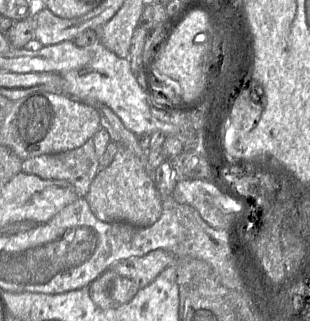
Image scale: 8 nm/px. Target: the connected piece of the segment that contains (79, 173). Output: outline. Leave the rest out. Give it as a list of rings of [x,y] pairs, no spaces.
[[[92,139],[81,147],[62,153],[45,154],[22,161],[22,172],[45,180],[65,180],[84,198],[100,171],[100,159]]]

